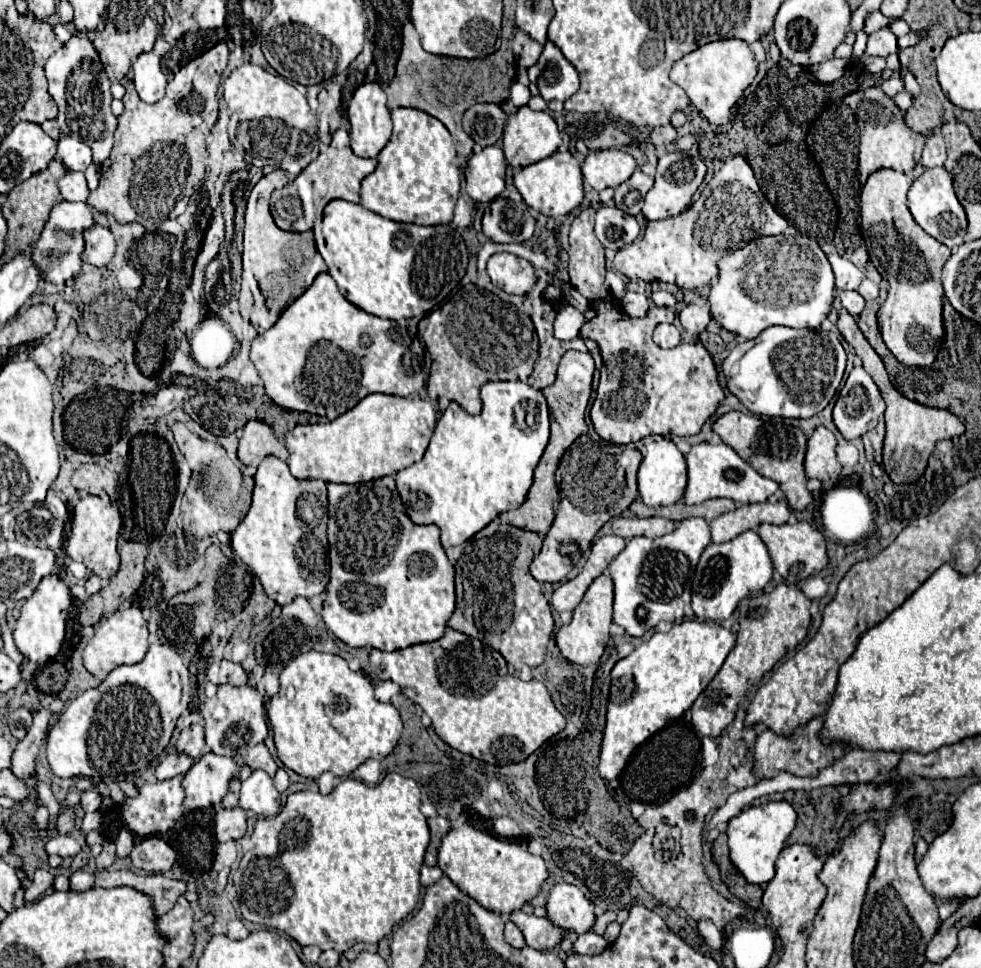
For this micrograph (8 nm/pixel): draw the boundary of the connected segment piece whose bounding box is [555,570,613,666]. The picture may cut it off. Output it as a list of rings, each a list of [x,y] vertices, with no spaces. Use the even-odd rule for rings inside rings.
[[[605,570],[601,576],[597,576],[593,580],[593,584],[587,588],[583,600],[579,602],[579,606],[573,612],[573,620],[569,626],[561,626],[555,634],[555,642],[561,650],[561,654],[573,662],[573,664],[581,664],[581,666],[589,666],[599,662],[605,644],[609,640],[609,626],[611,626],[611,614],[613,614],[613,580],[609,576],[609,572]]]

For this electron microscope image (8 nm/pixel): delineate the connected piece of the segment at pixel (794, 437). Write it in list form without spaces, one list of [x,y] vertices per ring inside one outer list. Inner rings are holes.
[[[727,412],[713,422],[713,432],[719,434],[721,440],[731,446],[761,476],[775,480],[793,510],[805,510],[813,502],[813,496],[805,486],[807,476],[803,470],[807,436],[799,428],[787,426],[781,420],[763,420],[753,414]]]

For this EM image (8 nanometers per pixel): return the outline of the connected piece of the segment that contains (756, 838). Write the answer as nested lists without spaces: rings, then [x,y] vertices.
[[[767,802],[761,806],[749,806],[729,820],[727,844],[733,866],[751,884],[767,884],[775,876],[775,860],[783,850],[791,830],[795,828],[797,812],[787,802]]]

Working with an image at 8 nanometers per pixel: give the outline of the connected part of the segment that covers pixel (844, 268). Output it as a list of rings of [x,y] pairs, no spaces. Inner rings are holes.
[[[829,254],[829,262],[835,272],[839,290],[857,290],[859,288],[861,280],[863,280],[863,272],[853,262],[841,258],[839,254]]]

